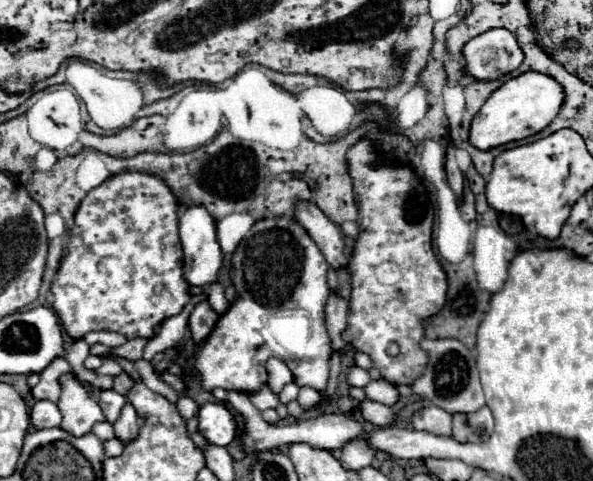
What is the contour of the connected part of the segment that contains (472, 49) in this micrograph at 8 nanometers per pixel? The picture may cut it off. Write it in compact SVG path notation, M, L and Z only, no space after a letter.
M492 29L466 43L464 59L468 75L480 81L492 81L518 69L524 53L508 29Z

